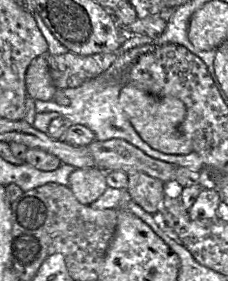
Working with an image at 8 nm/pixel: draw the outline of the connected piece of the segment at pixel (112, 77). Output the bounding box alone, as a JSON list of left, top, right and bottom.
[35,44,205,171]

